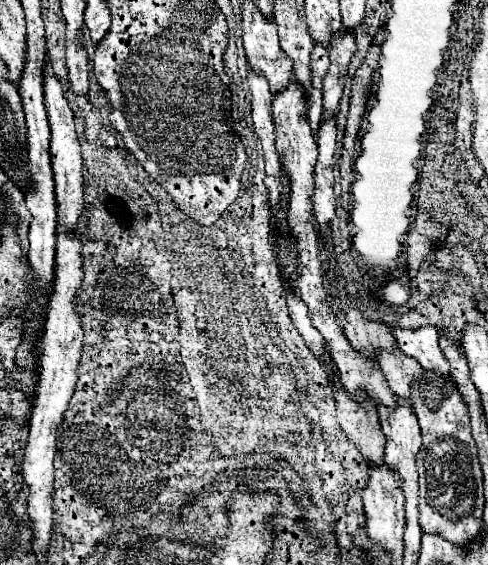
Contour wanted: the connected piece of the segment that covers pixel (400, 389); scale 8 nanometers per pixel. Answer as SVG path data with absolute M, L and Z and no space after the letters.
M376 350L376 360L378 360L382 374L386 376L392 392L396 396L410 400L410 380L414 380L414 376L422 376L420 374L420 372L424 372L422 366L400 350L398 352Z

